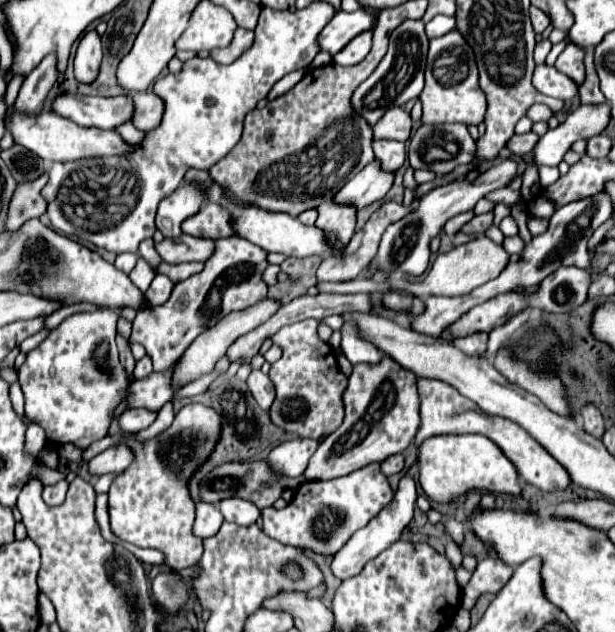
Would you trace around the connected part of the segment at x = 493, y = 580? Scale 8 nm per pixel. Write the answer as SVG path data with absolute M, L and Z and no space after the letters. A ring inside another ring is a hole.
M486 557L478 563L476 571L472 573L470 583L464 587L460 595L460 607L462 609L472 609L474 601L482 593L498 593L504 583L512 577L512 567L506 565L504 561L498 561L496 557Z

